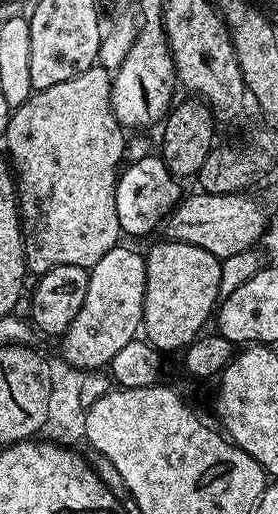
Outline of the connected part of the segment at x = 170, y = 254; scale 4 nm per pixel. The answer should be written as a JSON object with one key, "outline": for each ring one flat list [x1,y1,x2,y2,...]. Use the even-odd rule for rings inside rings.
{"outline":[[160,240,152,251,147,251,144,263,146,288,144,289,143,337,161,352,183,351,184,347,200,337,207,327,204,325,207,322,209,325,221,301,221,259,206,252,206,248,198,248,194,244]]}

